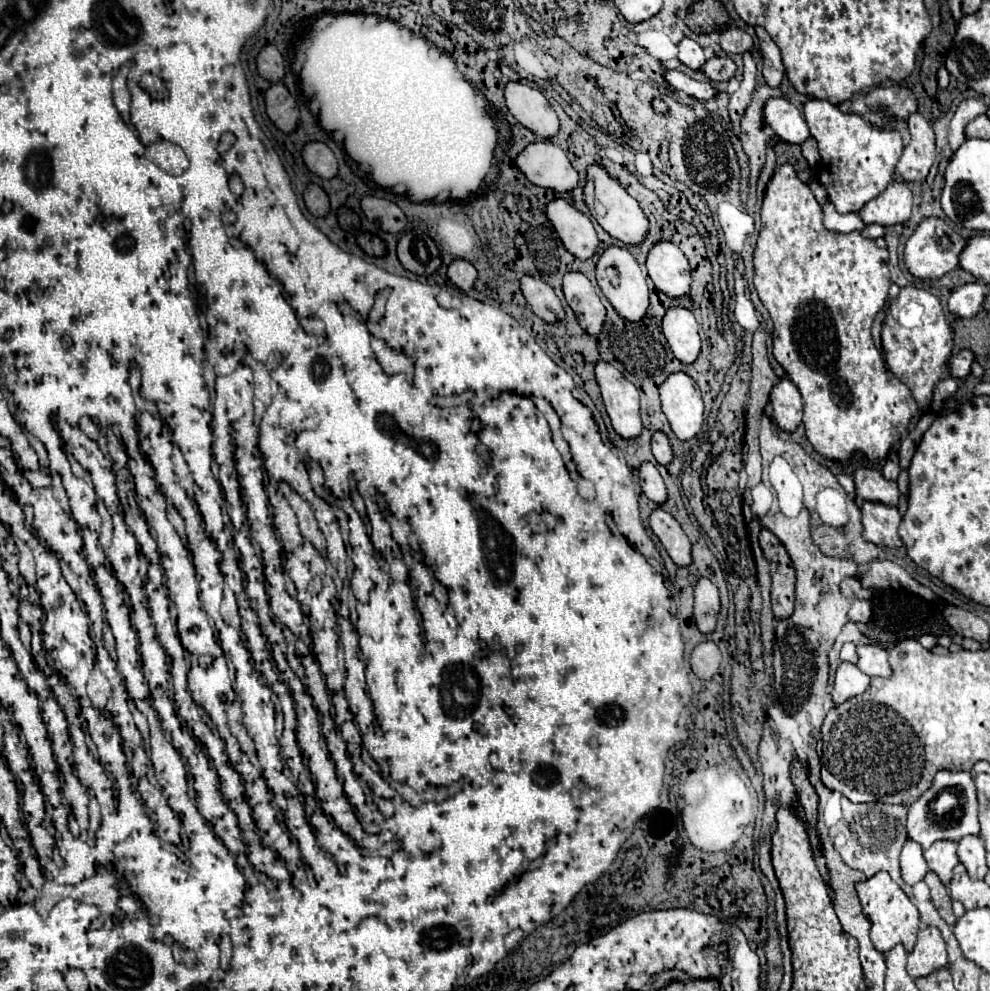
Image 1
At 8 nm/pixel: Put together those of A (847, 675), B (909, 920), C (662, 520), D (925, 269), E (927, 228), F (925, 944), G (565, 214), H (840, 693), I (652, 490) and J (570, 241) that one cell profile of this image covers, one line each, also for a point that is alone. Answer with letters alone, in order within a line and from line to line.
A H
B
C
D E
F
G J
I

